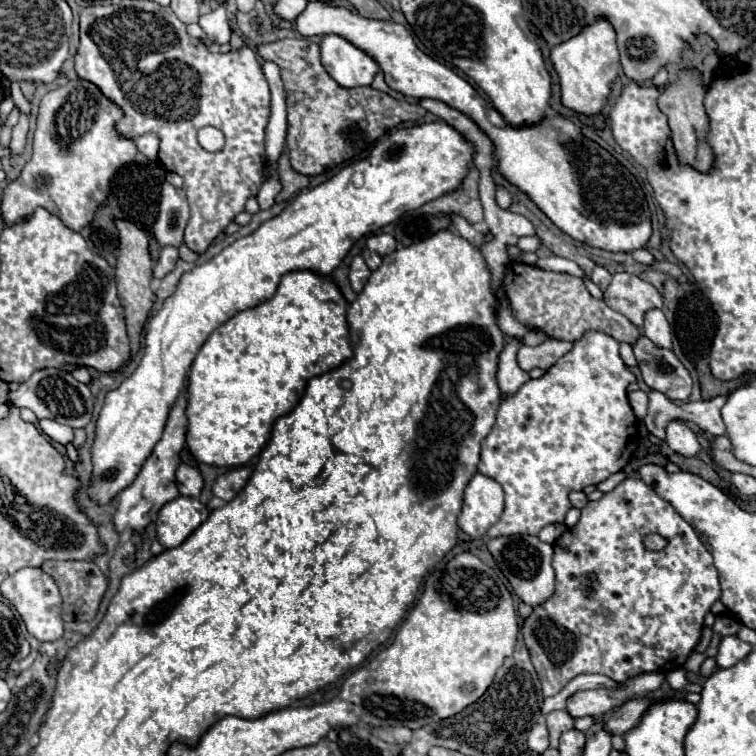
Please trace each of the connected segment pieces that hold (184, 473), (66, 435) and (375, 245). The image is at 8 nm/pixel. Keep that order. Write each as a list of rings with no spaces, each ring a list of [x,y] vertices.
[[[180,464],[176,470],[176,484],[182,496],[190,496],[190,498],[198,498],[200,490],[204,486],[202,474],[198,472],[198,468],[188,466],[188,464]]]
[[[40,420],[38,426],[48,438],[52,438],[54,442],[58,442],[62,446],[68,446],[74,440],[74,430],[64,426],[64,424],[58,424],[54,420]]]
[[[372,234],[370,238],[368,238],[368,248],[370,250],[374,250],[374,252],[378,252],[380,256],[386,256],[386,254],[390,254],[390,252],[394,252],[396,250],[396,242],[394,242],[394,238],[390,236],[390,234]]]

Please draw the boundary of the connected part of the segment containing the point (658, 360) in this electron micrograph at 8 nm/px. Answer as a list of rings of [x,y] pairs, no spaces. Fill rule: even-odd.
[[[646,336],[634,344],[634,354],[640,362],[642,378],[652,388],[670,400],[688,400],[692,392],[692,376],[672,350],[654,346]]]

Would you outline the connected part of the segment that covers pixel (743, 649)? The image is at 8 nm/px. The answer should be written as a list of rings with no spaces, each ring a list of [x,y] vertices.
[[[724,636],[718,646],[716,664],[718,664],[718,668],[730,668],[738,660],[746,658],[750,654],[750,650],[752,650],[752,646],[742,642],[738,636]]]

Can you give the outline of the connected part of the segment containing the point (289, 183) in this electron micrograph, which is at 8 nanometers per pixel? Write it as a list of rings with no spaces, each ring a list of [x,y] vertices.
[[[286,150],[282,152],[282,156],[278,160],[278,180],[282,182],[282,192],[276,196],[276,202],[292,200],[300,190],[304,190],[308,186],[308,176],[298,174],[290,166],[290,158],[288,158]]]

